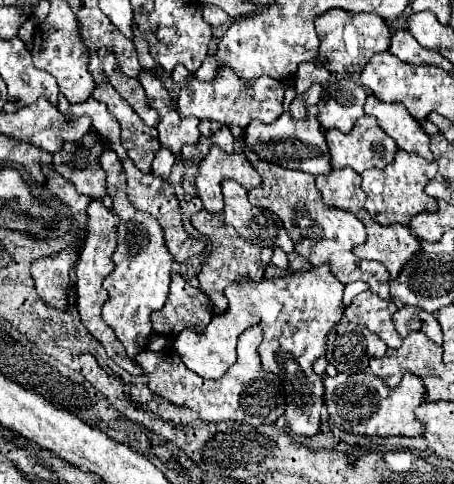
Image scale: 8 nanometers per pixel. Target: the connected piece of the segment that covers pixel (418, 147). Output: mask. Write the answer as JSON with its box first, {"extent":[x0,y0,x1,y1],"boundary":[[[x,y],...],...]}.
{"extent":[365,96,433,160],"boundary":[[[369,96],[365,102],[365,114],[375,116],[379,126],[397,142],[401,150],[415,152],[425,160],[433,160],[429,136],[403,104],[385,104],[375,96]]]}

